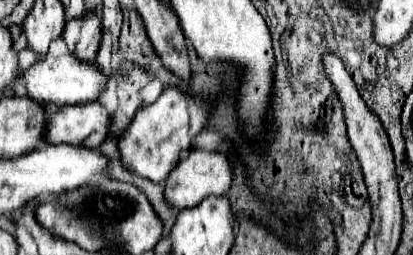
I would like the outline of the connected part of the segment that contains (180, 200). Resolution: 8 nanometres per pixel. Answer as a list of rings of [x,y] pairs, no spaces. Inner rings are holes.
[[[194,149],[190,153],[186,153],[178,161],[176,169],[172,169],[172,173],[168,175],[168,179],[164,183],[164,201],[176,211],[190,209],[190,207],[196,207],[198,203],[202,203],[204,197],[226,195],[230,189],[230,183],[232,183],[232,167],[224,155],[214,153],[214,151]]]

